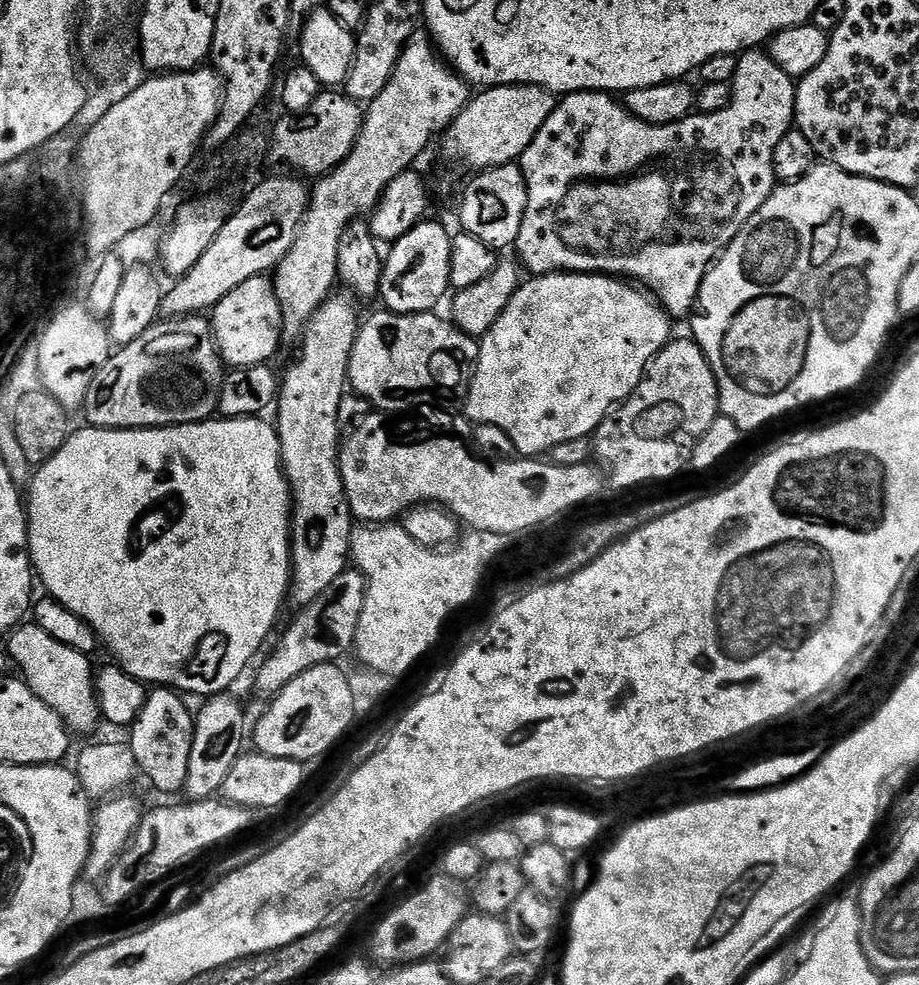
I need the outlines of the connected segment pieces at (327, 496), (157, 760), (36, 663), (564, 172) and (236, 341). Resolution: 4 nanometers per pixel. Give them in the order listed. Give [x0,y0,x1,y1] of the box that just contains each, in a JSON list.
[[274,294,362,606],[130,686,194,793],[6,622,102,737],[514,50,797,317],[210,274,284,369]]

